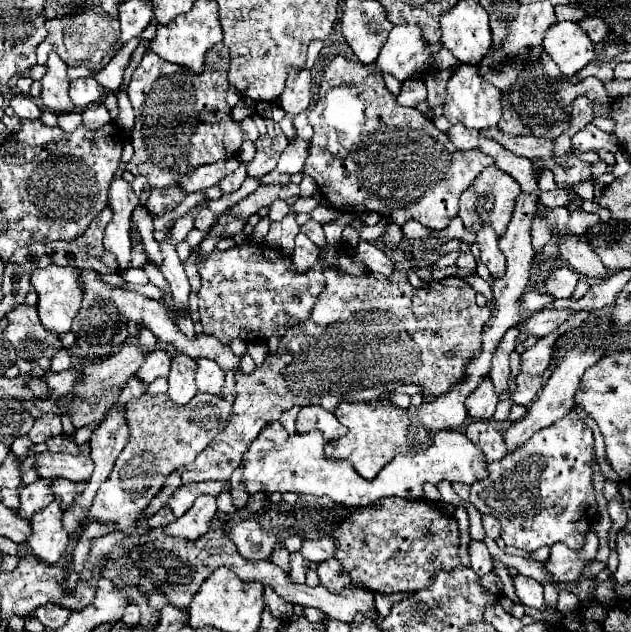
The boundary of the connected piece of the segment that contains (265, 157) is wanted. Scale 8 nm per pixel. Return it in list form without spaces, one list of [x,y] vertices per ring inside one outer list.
[[[278,134],[274,138],[260,136],[256,140],[256,156],[248,164],[248,176],[260,178],[260,176],[272,172],[276,168],[276,164],[278,164],[278,158],[280,158],[282,150],[286,146],[288,146],[288,138],[284,134]]]

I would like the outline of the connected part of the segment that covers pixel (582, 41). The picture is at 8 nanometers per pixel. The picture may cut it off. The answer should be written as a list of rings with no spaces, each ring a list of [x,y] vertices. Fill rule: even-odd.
[[[556,22],[544,36],[546,54],[558,64],[562,76],[574,76],[594,58],[594,44],[574,22]]]

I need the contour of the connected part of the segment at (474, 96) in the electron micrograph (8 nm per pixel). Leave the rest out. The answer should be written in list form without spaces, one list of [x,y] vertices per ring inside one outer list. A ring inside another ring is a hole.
[[[462,64],[454,74],[452,78],[448,80],[448,96],[444,100],[444,116],[456,124],[456,122],[462,122],[464,126],[478,126],[478,130],[486,130],[490,126],[496,126],[502,118],[502,92],[484,82],[478,72],[476,72],[476,66],[472,64]]]

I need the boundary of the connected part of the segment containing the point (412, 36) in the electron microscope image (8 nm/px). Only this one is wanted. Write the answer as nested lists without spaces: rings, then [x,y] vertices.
[[[416,24],[394,26],[376,58],[372,68],[382,70],[382,74],[392,74],[400,82],[414,76],[422,80],[424,74],[432,72],[432,50],[422,40],[422,30]]]

